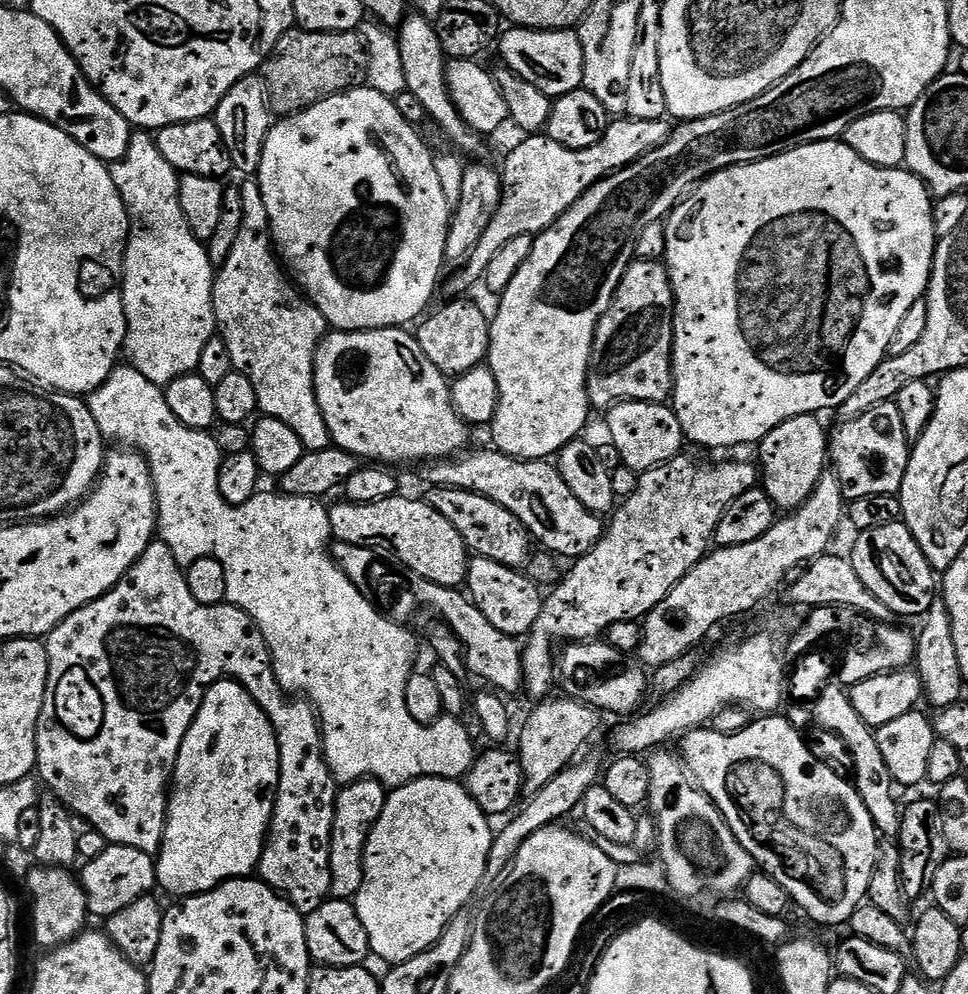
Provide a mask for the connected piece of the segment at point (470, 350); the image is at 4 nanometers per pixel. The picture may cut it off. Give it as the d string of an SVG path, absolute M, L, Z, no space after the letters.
M452 298L437 312L429 311L419 321L420 329L414 332L418 346L422 346L422 354L426 354L426 358L430 358L430 362L434 362L434 366L438 366L438 370L449 378L481 367L488 358L492 329L489 313L484 313L474 301L468 299Z

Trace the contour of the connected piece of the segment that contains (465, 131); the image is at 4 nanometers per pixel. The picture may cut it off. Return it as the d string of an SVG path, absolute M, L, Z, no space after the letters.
M419 14L405 15L403 24L398 28L398 39L402 54L403 73L406 78L406 91L414 94L422 102L425 115L444 130L445 134L461 148L459 151L476 152L482 143L480 133L474 131L462 118L451 98L446 70L448 69L444 47L436 33L435 23Z

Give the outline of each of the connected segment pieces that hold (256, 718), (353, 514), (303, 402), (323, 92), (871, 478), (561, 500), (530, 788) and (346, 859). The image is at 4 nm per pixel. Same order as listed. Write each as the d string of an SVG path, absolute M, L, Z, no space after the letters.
M220 680L211 684L204 691L202 706L178 750L176 769L172 772L170 781L170 795L168 798L168 817L164 827L164 841L160 843L160 850L155 857L156 883L165 888L172 898L197 896L200 892L208 892L227 880L239 880L253 875L260 867L260 856L264 853L264 841L268 838L268 828L272 825L272 811L276 805L276 791L280 781L280 755L278 754L278 738L272 728L272 723L267 714L254 702L254 698L237 682L237 680Z
M397 494L369 504L341 502L328 512L333 537L354 546L387 550L408 567L413 576L421 576L438 586L459 589L468 579L470 553L462 534L428 505L427 499L407 500Z
M255 179L245 180L248 181L238 188L242 194L242 230L238 230L230 258L219 265L212 281L212 305L216 311L218 334L230 350L233 369L250 378L254 394L258 394L259 411L265 416L286 422L286 426L290 426L290 430L294 430L298 438L302 438L305 450L326 450L332 444L332 435L326 426L326 418L322 418L314 386L316 348L326 335L326 321L312 301L305 298L301 289L286 275L274 251L270 214L266 214L266 202L262 202L260 185Z
M299 26L293 27L264 62L262 79L268 93L268 111L276 118L304 112L326 98L361 87L367 68L368 47L359 31L305 32Z
M887 400L853 420L837 423L836 429L830 432L830 468L835 472L842 486L845 501L866 498L870 494L897 495L902 486L902 478L906 478L906 466L910 455L910 441L906 430L902 430L902 414L898 414L895 402Z
M489 450L489 452L465 451L455 458L447 460L433 460L427 465L424 472L425 485L433 488L457 488L470 490L474 494L482 494L482 498L490 498L490 502L498 502L498 506L506 506L522 526L531 534L533 541L540 544L545 553L553 557L572 556L579 558L586 555L596 543L604 536L605 521L597 513L586 510L578 498L574 498L574 490L566 486L559 467L548 460L515 460L505 452Z
M548 698L537 703L536 709L529 714L528 721L520 732L518 755L524 775L523 791L528 794L541 792L546 782L550 782L550 778L554 778L562 769L569 767L585 751L584 743L595 734L596 727L602 719L597 709L589 708L578 700L556 699Z
M354 780L336 793L334 826L330 834L330 896L333 900L352 900L364 881L366 842L388 801L389 789L379 780Z

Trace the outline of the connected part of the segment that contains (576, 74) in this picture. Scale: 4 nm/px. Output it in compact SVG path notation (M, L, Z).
M512 26L499 37L498 49L503 67L514 70L530 86L538 86L550 97L565 96L584 83L584 55L579 35L572 30L554 28L521 28Z

